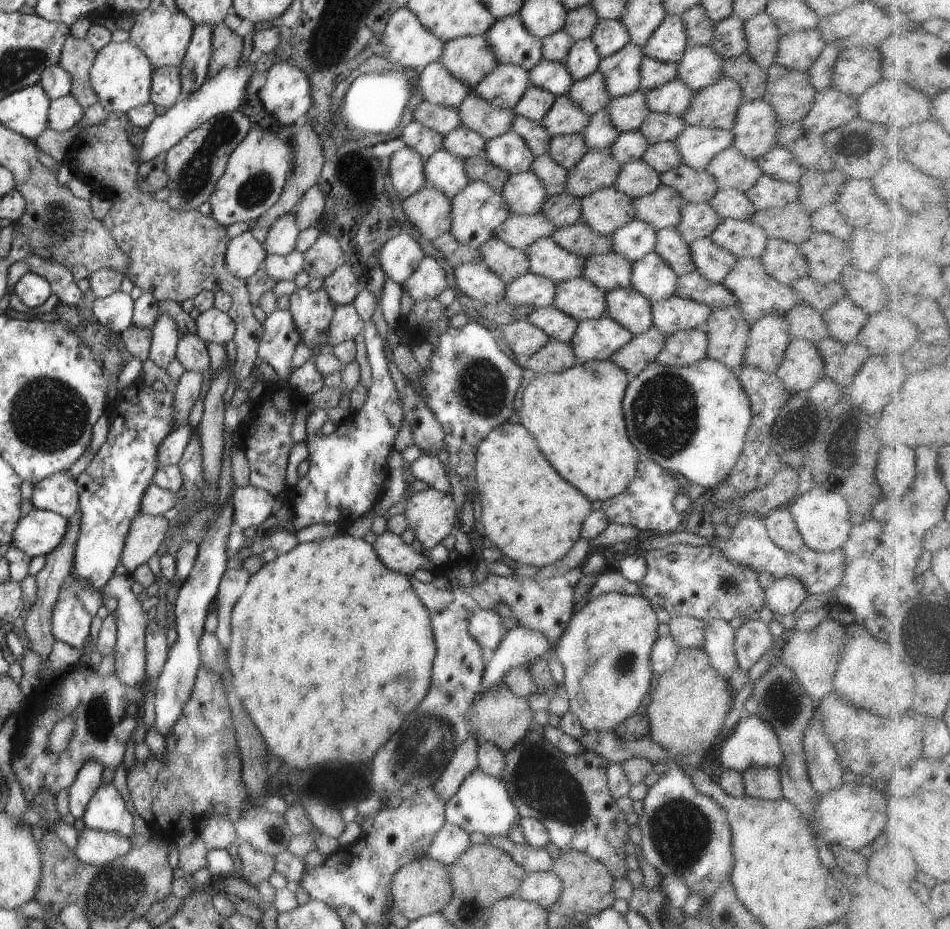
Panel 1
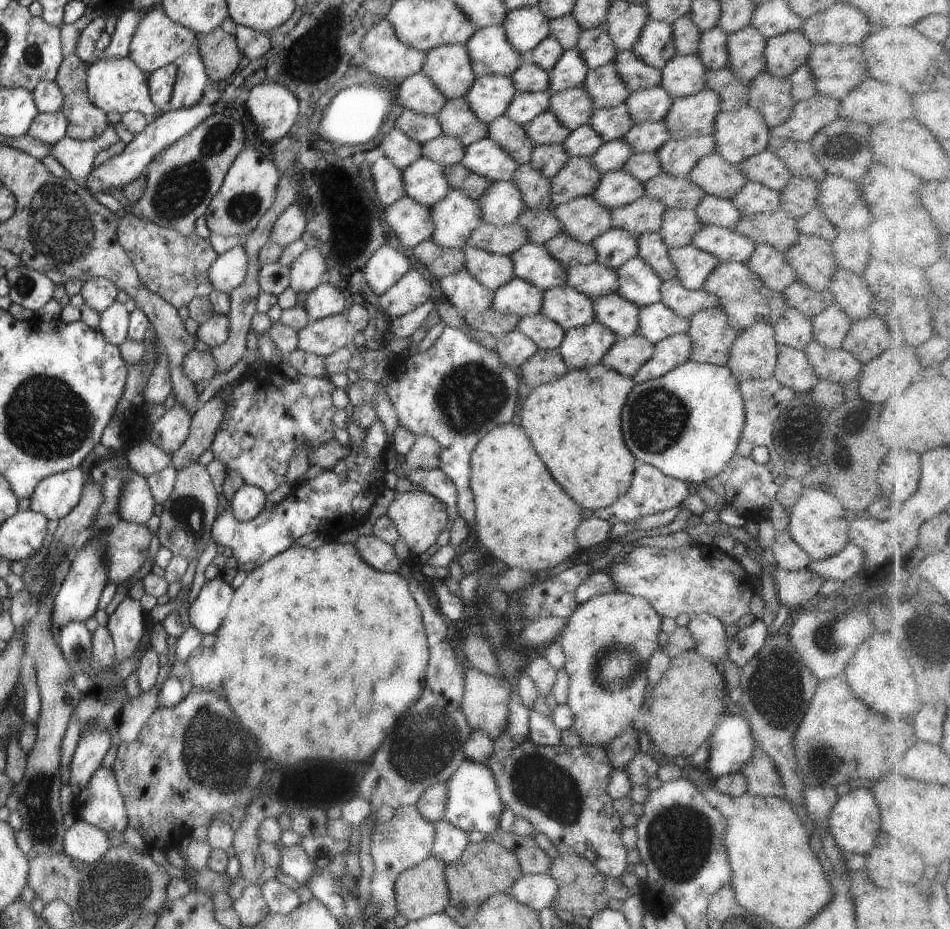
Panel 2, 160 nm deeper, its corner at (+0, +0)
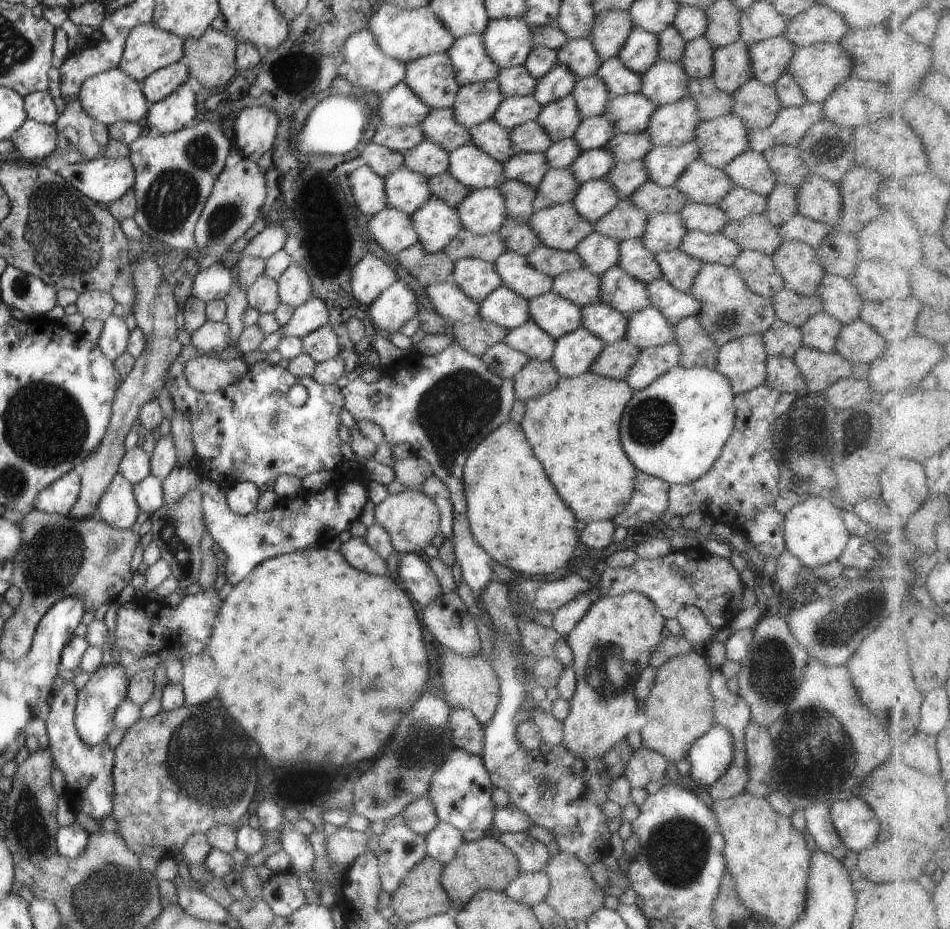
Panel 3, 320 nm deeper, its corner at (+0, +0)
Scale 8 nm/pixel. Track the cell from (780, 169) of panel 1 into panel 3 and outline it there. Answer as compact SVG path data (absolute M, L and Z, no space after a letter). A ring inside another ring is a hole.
M746 151L731 160L723 171L731 178L736 187L767 197L777 185L775 174L763 153Z

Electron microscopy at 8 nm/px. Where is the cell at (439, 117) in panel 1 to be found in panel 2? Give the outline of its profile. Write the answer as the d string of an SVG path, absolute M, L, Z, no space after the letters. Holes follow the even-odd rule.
M404 109L396 118L395 128L422 145L443 134L443 128L437 116L425 115L408 109Z

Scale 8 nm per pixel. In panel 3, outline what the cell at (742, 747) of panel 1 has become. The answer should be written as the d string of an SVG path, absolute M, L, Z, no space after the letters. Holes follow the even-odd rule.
M715 724L706 734L695 740L688 751L686 758L690 764L688 776L708 788L726 772L733 754L731 732Z

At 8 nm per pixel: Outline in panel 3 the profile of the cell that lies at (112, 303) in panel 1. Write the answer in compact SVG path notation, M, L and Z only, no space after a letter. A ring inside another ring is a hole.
M110 315L110 318L105 320L97 345L104 356L114 362L119 356L127 352L130 333L125 320Z

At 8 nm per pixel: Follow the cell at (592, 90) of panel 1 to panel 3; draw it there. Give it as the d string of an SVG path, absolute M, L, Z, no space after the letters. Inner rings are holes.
M568 95L543 106L536 121L555 143L573 136L581 123L581 116L576 101L572 95Z

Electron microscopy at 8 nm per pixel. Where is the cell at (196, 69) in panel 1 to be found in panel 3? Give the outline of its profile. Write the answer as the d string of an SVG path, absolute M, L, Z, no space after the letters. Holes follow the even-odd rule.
M191 79L189 81L182 83L165 99L152 103L145 116L151 133L167 135L178 132L196 116L195 95L198 87Z

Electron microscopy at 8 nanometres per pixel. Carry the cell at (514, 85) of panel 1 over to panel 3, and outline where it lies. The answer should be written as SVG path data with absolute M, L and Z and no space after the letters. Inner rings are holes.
M495 80L460 86L452 106L455 121L467 129L479 125L493 118L504 99Z

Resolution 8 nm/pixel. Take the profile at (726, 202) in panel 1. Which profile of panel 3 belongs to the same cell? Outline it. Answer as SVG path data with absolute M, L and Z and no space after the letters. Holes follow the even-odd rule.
M690 200L679 210L678 214L688 231L720 233L729 221L720 207L703 205Z

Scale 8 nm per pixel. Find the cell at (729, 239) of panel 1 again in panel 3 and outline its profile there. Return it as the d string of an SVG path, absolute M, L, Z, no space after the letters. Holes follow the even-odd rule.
M687 231L678 249L703 263L718 263L725 267L730 266L742 252L733 240L728 240L722 233L702 231Z

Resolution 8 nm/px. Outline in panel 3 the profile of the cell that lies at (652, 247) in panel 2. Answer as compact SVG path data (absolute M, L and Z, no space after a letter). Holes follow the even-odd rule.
M640 239L619 242L619 253L617 266L632 278L642 281L644 284L661 278L662 271L655 255L646 250Z

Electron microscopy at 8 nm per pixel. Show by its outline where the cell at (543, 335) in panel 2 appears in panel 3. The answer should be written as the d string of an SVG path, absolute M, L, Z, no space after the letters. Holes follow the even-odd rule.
M529 319L522 326L509 331L502 343L524 353L529 359L546 362L551 360L555 340Z

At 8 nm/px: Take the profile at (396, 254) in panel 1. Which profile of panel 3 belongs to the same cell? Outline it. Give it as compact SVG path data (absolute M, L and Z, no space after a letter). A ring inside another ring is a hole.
M365 253L364 258L352 267L351 293L364 308L367 308L383 290L397 280L396 272L386 262Z

